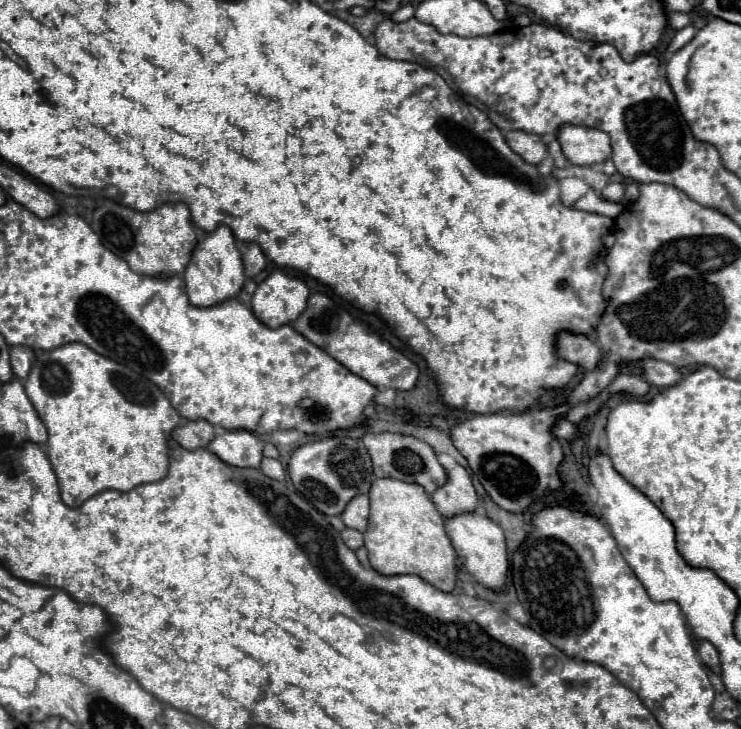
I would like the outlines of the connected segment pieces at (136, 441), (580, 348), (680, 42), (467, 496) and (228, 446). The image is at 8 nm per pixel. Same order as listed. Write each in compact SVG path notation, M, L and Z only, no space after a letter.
M71 342L47 350L41 372L37 354L35 366L31 368L25 382L25 392L47 428L47 458L53 466L53 472L57 474L61 498L67 506L77 508L101 490L125 492L133 486L165 478L169 468L167 438L171 430L181 424L181 416L165 398L165 394L145 376L133 372L125 364L93 352L81 342Z
M563 330L555 336L555 348L561 360L583 366L585 370L593 370L601 360L601 346L597 346L597 340L589 338L587 334Z
M687 26L687 28L683 28L683 30L679 30L675 36L673 36L673 40L669 42L669 52L677 52L679 48L683 48L687 42L691 42L693 40L693 36L695 36L695 26Z
M455 466L447 472L447 482L431 494L437 510L449 518L461 512L473 512L477 508L477 492L473 488L471 476L463 466Z
M225 430L223 434L215 436L207 448L223 462L239 468L259 468L263 458L263 442L249 430Z

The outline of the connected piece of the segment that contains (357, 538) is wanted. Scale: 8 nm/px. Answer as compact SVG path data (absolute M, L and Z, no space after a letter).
M345 528L345 530L341 532L341 538L343 538L343 542L345 542L351 550L357 550L357 548L363 546L363 534L361 534L359 530Z

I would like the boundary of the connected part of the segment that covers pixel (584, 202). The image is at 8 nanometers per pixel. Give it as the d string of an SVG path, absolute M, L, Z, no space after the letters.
M589 190L585 196L581 196L573 208L577 210L587 210L587 212L595 212L595 214L603 214L603 216L609 216L609 218L617 218L623 210L623 204L613 204L613 202L607 202L603 200L595 190Z

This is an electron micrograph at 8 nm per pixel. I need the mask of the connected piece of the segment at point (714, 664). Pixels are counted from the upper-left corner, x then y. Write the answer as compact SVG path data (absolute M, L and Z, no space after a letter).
M701 640L697 652L699 652L701 662L703 662L705 666L709 666L713 672L719 672L719 670L721 670L721 668L719 668L719 652L717 652L717 648L715 648L711 642Z

